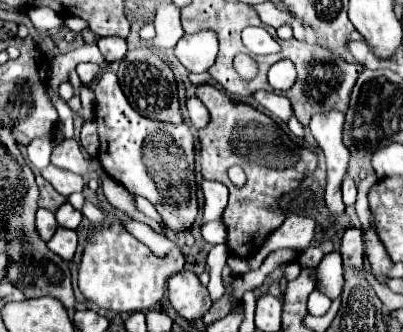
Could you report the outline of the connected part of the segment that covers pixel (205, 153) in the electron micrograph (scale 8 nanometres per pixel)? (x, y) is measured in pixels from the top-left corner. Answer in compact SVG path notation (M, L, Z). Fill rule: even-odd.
M199 85L195 95L211 113L209 125L199 129L201 175L203 179L221 181L229 187L229 205L223 213L223 221L229 229L227 247L239 257L251 257L265 243L267 235L285 221L285 213L279 203L315 171L317 153L291 141L269 115L257 111L249 103L237 103L211 85ZM233 165L241 165L247 175L243 187L233 185L227 177L227 169Z

